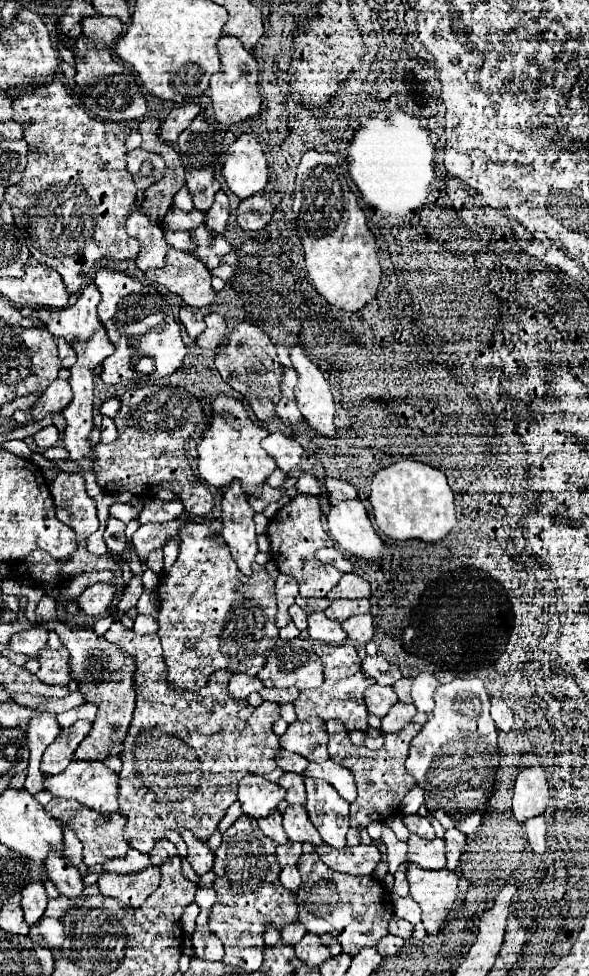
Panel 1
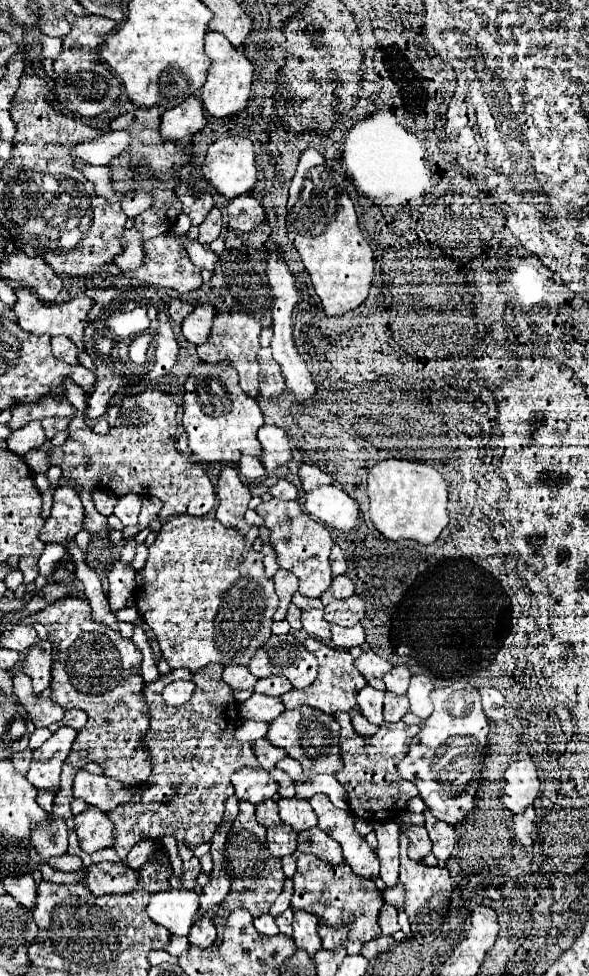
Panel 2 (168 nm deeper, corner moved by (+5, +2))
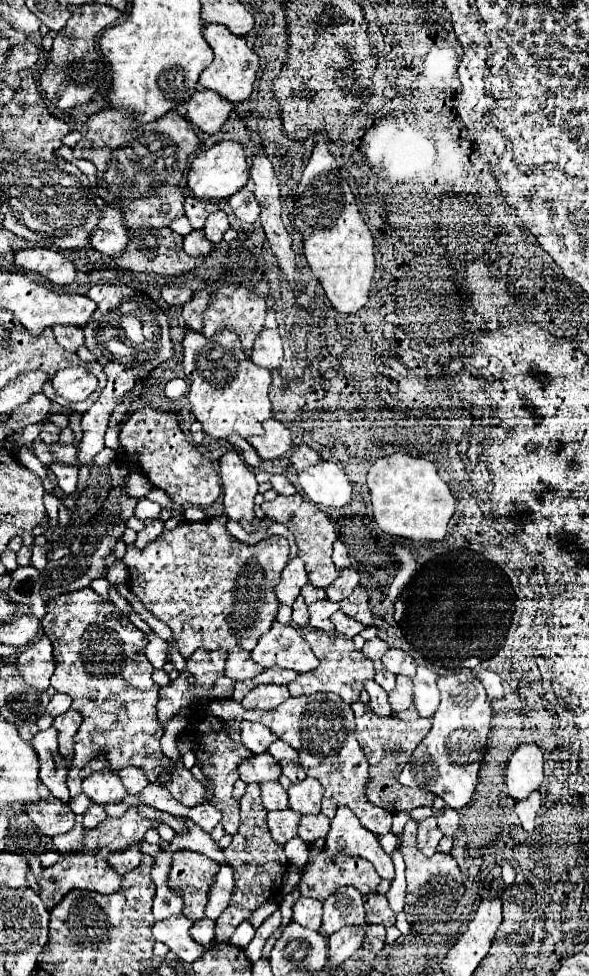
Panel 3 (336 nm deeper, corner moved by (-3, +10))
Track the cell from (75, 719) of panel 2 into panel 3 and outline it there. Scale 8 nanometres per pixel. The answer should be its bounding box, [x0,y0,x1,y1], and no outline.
[53,709,81,759]

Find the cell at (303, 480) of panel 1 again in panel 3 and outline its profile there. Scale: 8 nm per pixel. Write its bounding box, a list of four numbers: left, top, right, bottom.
[271,475,297,495]

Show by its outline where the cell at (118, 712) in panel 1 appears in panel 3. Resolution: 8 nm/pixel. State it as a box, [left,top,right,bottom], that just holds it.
[43,587,205,807]

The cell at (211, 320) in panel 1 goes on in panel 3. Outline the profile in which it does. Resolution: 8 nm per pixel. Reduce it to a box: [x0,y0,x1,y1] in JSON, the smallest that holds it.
[183,291,209,333]

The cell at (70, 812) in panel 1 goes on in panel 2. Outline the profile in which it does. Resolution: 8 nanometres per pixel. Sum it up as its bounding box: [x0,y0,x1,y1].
[75,807,113,853]

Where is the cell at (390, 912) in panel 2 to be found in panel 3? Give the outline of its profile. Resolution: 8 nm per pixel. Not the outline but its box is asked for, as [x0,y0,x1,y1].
[363,893,397,927]

